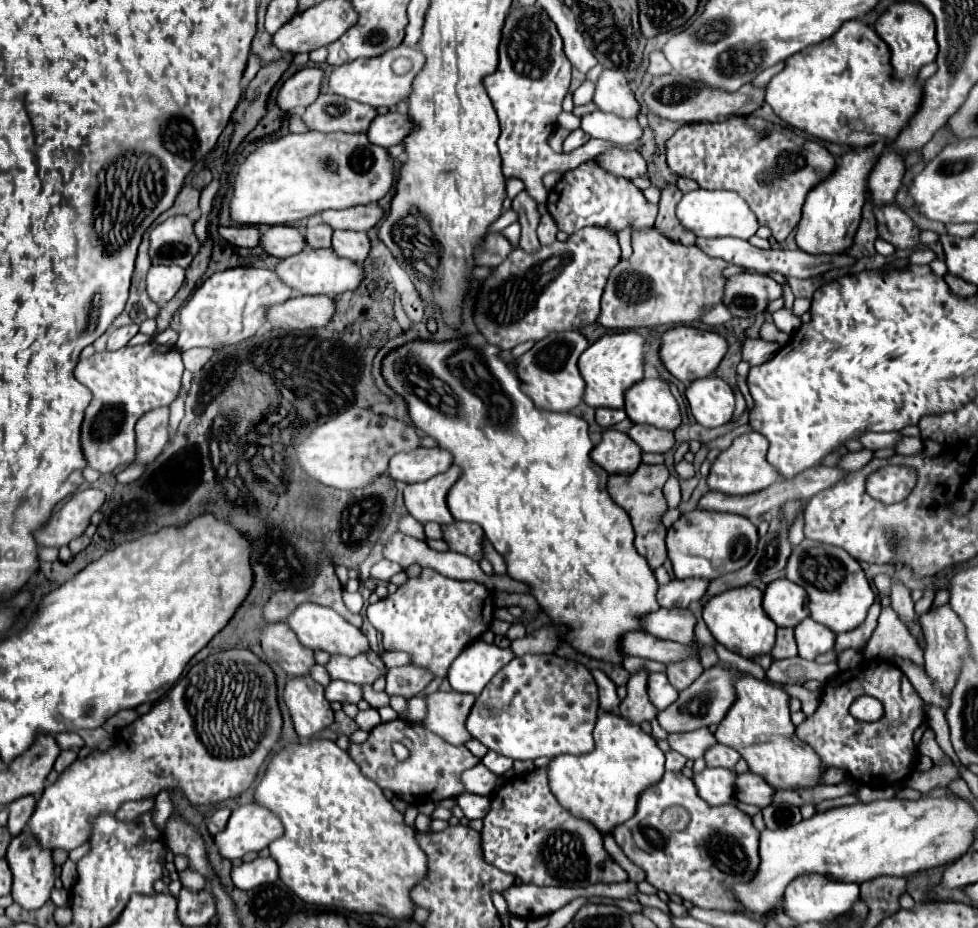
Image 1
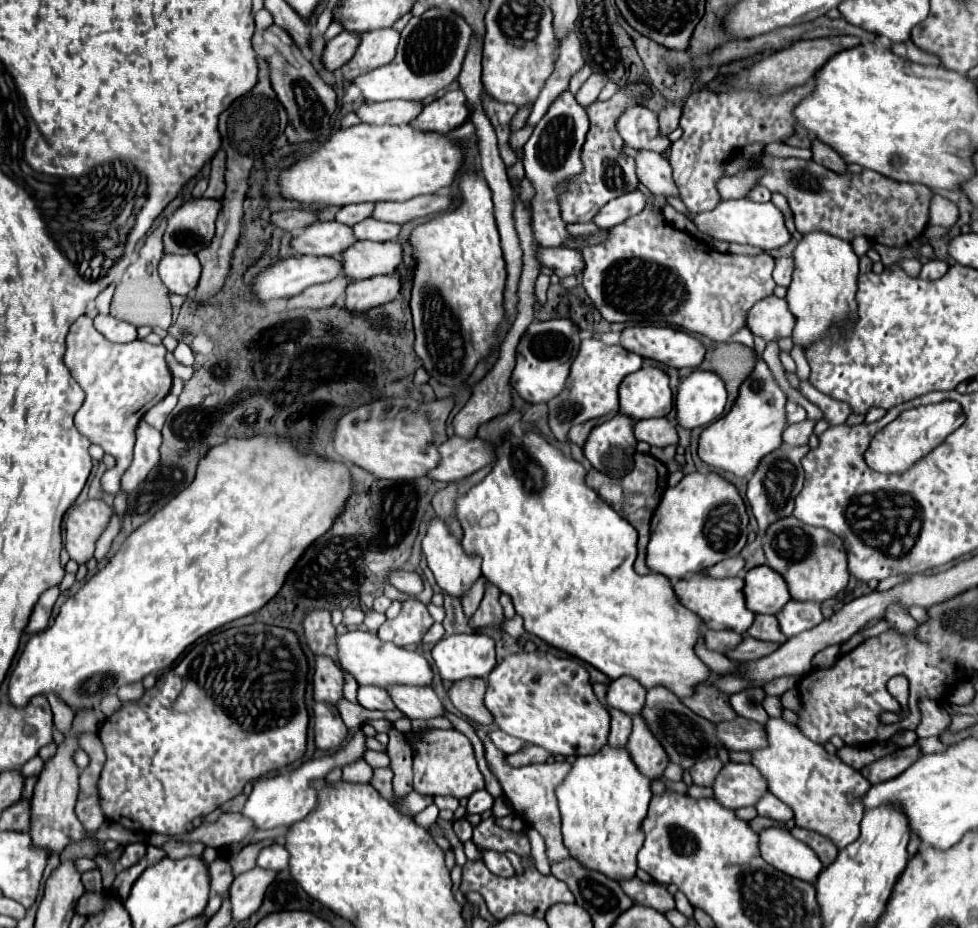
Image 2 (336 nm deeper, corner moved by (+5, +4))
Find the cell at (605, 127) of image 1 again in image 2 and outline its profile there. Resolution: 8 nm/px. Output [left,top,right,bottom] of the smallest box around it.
[635,151,679,197]

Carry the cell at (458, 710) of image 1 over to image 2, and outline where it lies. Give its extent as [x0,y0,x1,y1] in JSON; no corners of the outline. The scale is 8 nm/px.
[449,679,493,725]

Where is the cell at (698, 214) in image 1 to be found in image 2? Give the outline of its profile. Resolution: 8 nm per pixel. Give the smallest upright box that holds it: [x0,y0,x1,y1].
[693,197,791,251]

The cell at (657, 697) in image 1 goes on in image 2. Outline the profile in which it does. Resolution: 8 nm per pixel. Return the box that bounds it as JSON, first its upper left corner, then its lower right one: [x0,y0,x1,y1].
[607,677,647,715]

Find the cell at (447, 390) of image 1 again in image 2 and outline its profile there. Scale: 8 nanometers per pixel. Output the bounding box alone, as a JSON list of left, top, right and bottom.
[457,433,711,699]

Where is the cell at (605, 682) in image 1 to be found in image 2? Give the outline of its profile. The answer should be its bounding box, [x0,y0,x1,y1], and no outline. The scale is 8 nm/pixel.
[609,709,631,747]

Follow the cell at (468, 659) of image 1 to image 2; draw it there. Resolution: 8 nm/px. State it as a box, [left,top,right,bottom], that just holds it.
[431,633,495,681]

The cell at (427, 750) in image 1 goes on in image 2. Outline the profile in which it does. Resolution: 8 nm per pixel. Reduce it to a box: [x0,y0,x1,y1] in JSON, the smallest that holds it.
[411,729,485,799]

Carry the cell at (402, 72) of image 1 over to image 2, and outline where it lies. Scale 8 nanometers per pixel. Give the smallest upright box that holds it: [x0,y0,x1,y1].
[355,7,473,103]

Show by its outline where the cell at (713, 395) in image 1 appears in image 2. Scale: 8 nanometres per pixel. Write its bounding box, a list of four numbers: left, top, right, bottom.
[677,369,727,429]

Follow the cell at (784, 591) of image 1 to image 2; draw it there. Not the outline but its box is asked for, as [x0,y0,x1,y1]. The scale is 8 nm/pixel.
[745,565,791,615]

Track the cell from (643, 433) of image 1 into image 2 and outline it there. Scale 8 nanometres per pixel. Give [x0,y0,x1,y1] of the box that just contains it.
[635,417,679,447]

